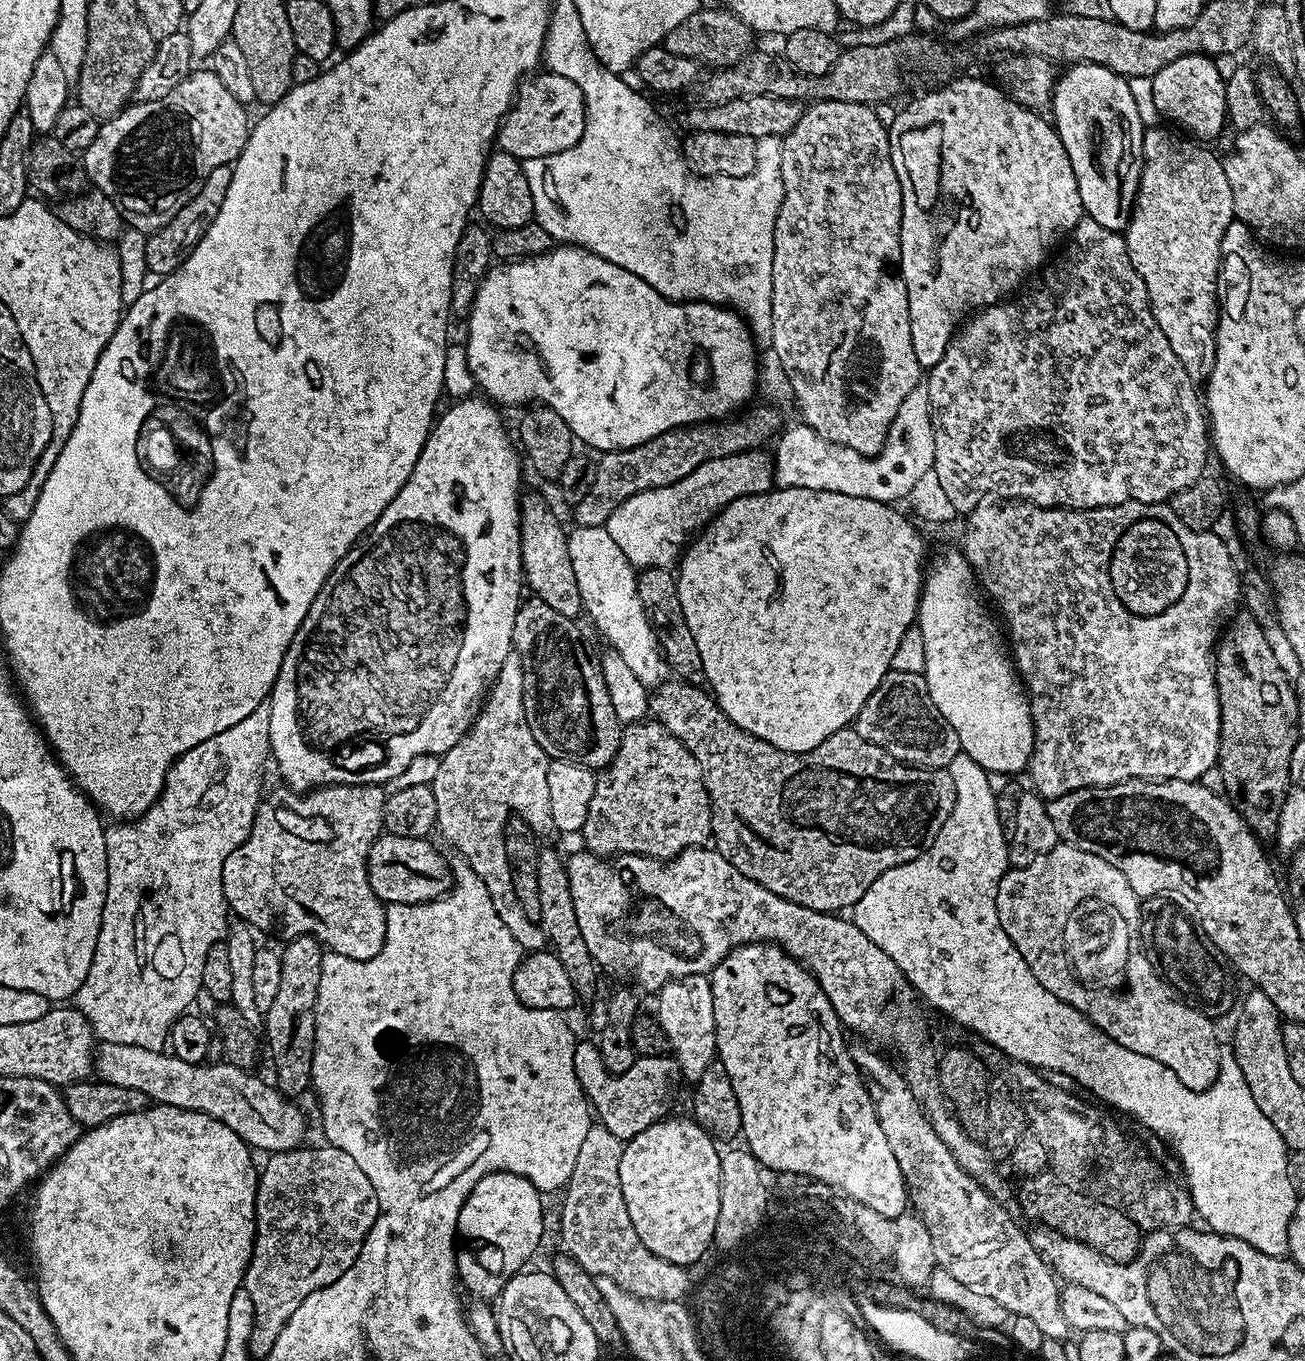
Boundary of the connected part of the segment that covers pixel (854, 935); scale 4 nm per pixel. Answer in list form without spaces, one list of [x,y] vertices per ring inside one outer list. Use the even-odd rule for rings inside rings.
[[[712,846],[687,848],[670,860],[635,856],[632,852],[605,858],[587,850],[579,851],[572,857],[569,855],[566,860],[570,898],[574,902],[574,914],[578,914],[578,930],[582,930],[582,939],[601,973],[632,976],[634,983],[656,994],[672,980],[711,973],[718,962],[722,962],[722,958],[726,958],[732,949],[741,944],[777,944],[811,972],[822,986],[826,998],[830,998],[845,1029],[857,1032],[861,1041],[895,1057],[914,1098],[918,1098],[920,1109],[926,1114],[930,1126],[934,1126],[934,1134],[946,1142],[958,1166],[962,1166],[962,1170],[966,1170],[968,1176],[973,1176],[996,1200],[1007,1201],[1007,1182],[996,1173],[997,1165],[988,1156],[983,1143],[970,1138],[962,1130],[942,1090],[938,1052],[932,1049],[934,1044],[930,1039],[930,1030],[928,1034],[928,1026],[920,1017],[921,1005],[917,993],[905,978],[904,971],[877,944],[870,942],[870,938],[866,938],[866,934],[862,934],[862,930],[858,930],[851,919],[831,912],[810,910],[798,902],[790,902],[766,890],[766,886],[746,878],[742,870],[735,868]]]

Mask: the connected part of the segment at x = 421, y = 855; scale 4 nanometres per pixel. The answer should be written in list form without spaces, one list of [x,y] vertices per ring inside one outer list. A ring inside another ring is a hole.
[[[381,834],[370,846],[368,855],[368,877],[370,878],[370,890],[379,900],[389,904],[425,904],[431,900],[436,900],[439,896],[447,896],[453,883],[452,866],[449,857],[444,857],[438,849],[432,845],[431,839],[425,838],[398,838]]]

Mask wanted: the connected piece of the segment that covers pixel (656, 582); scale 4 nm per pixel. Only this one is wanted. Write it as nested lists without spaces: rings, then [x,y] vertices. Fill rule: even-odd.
[[[645,568],[637,575],[636,581],[638,598],[642,598],[642,606],[656,629],[656,640],[660,644],[660,651],[664,654],[671,675],[686,684],[703,685],[705,678],[702,654],[698,654],[698,642],[694,642],[694,634],[690,634],[690,626],[686,626],[684,621],[682,602],[678,602],[675,575],[666,568]]]

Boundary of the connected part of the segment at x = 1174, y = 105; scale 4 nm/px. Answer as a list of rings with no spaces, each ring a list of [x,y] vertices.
[[[1181,56],[1152,77],[1154,106],[1158,106],[1161,117],[1165,121],[1173,120],[1174,123],[1181,124],[1185,133],[1191,134],[1200,142],[1212,142],[1208,140],[1214,139],[1226,128],[1226,76],[1224,72],[1212,72],[1212,64],[1214,60],[1210,56]]]

